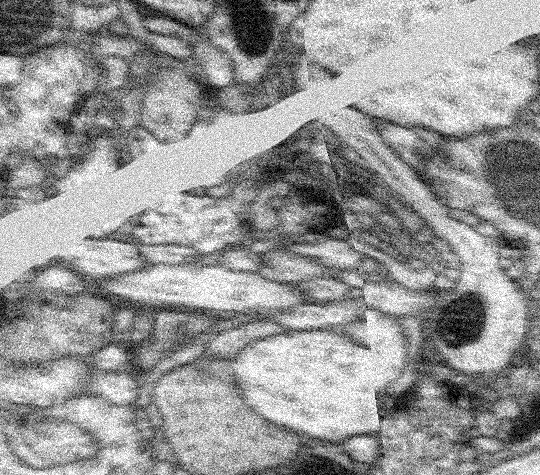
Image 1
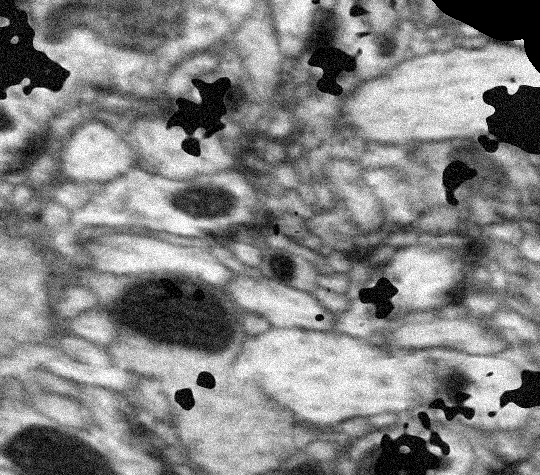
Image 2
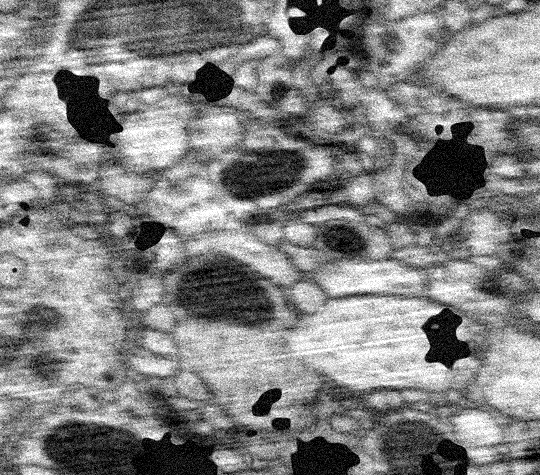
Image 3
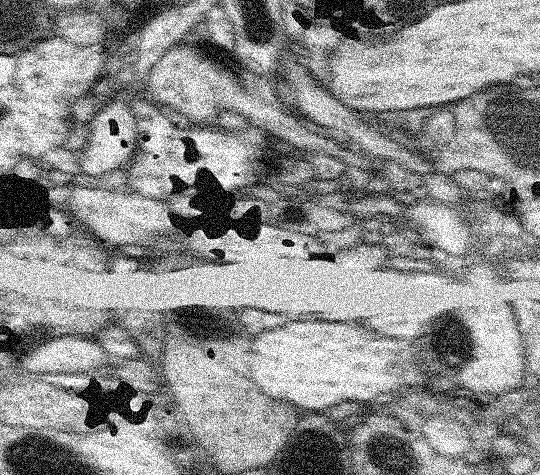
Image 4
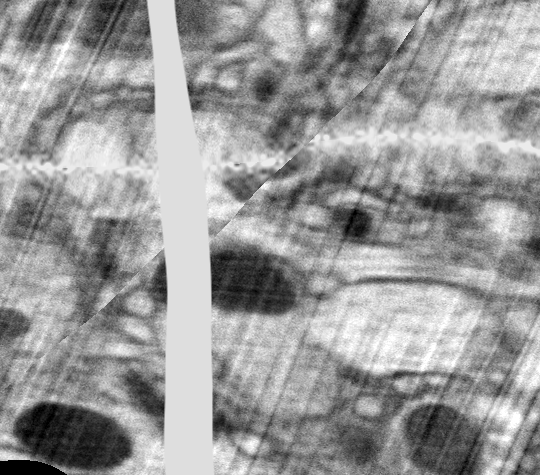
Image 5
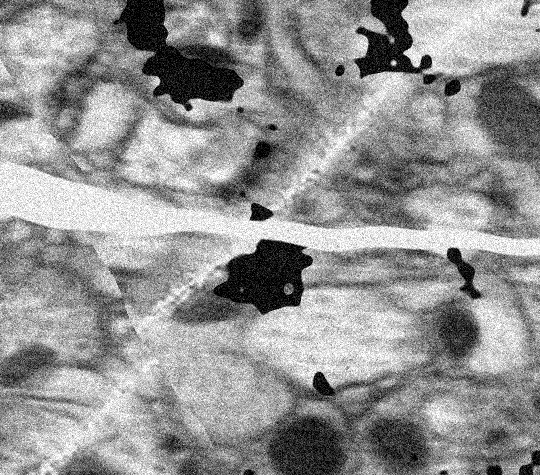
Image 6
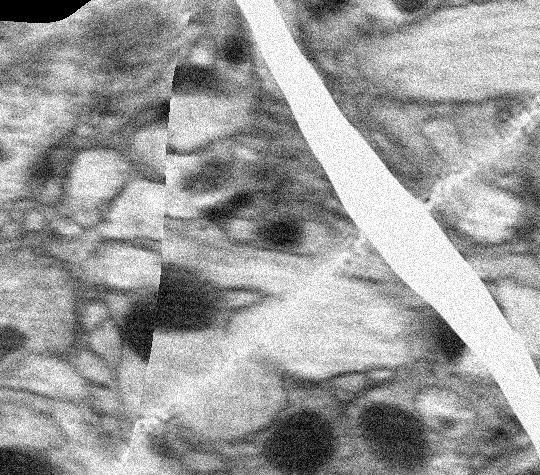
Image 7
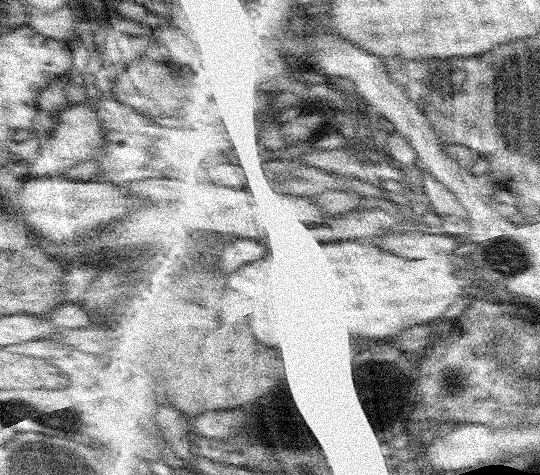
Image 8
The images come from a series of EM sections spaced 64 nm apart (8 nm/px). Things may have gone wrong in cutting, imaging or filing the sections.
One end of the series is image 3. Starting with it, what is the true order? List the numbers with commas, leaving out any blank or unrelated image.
3, 5, 2, 7, 6, 4, 8, 1

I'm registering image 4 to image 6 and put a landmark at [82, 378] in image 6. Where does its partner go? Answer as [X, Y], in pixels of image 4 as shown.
[85, 352]

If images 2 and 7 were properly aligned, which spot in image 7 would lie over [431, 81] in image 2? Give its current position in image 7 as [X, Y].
[470, 33]

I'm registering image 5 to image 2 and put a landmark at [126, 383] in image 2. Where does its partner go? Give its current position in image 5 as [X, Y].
[127, 352]

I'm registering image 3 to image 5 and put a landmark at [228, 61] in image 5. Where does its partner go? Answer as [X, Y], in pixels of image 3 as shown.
[245, 58]

